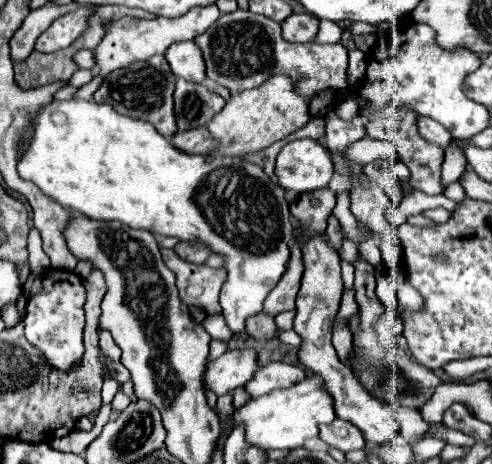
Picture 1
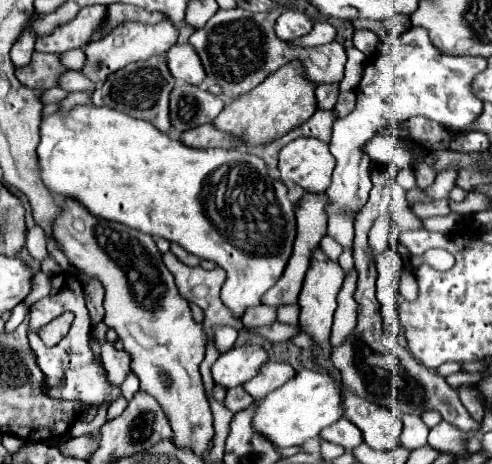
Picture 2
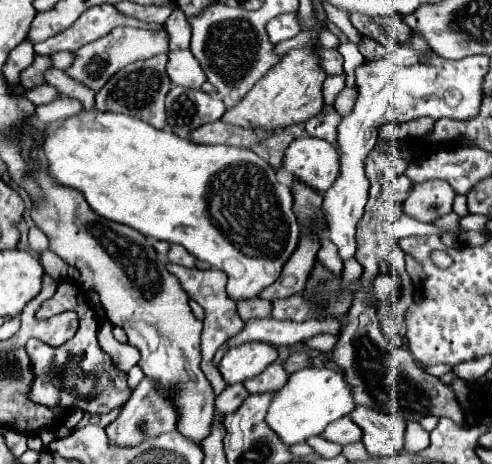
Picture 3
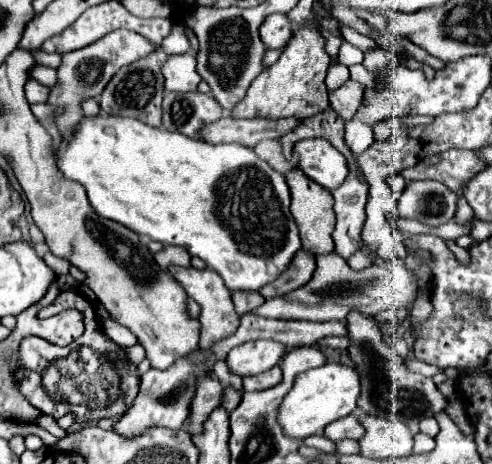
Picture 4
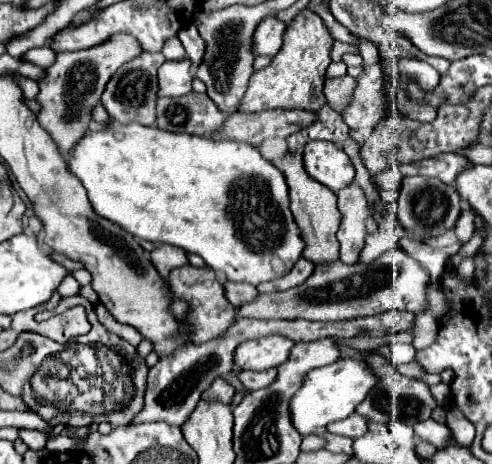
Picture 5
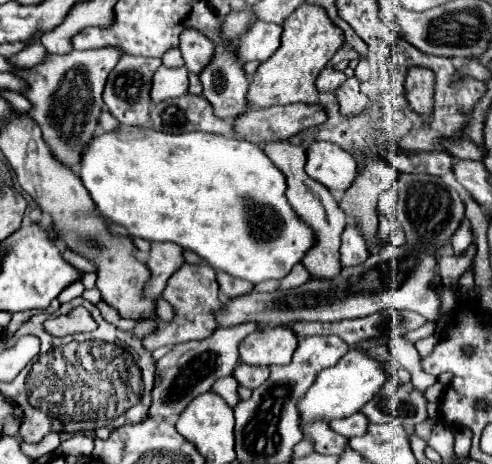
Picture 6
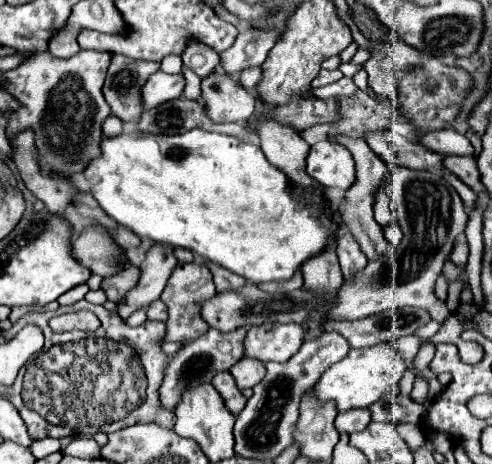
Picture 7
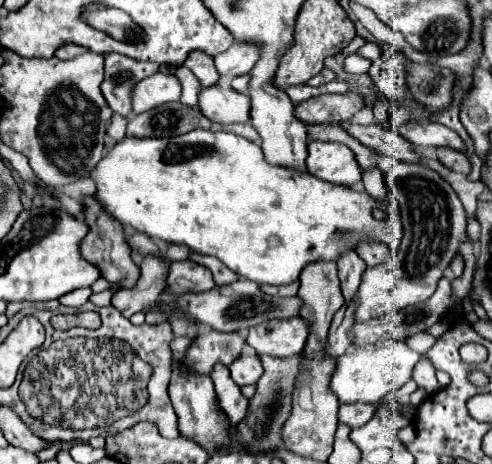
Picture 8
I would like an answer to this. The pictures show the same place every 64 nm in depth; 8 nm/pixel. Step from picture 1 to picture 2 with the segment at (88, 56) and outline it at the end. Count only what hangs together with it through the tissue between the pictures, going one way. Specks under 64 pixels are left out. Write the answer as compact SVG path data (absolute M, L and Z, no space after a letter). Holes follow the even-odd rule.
M68 50L60 54L60 64L68 70L78 70L84 66L84 52L82 50Z

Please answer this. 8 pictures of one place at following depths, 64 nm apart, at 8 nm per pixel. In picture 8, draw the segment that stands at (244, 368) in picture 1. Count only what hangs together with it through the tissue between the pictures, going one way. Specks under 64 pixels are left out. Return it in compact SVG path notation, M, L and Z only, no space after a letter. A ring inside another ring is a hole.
M296 316L290 320L268 320L250 328L248 344L258 354L268 354L276 358L296 356L302 352L310 334L308 320Z

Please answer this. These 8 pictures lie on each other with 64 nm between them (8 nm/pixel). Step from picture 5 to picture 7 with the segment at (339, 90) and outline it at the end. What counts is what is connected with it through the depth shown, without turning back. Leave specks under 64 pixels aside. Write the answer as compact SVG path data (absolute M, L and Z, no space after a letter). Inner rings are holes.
M320 70L318 78L312 80L312 88L332 84L332 82L336 82L336 80L340 80L340 78L342 78L342 72L340 72L340 70L332 70L332 72L330 72L330 70Z

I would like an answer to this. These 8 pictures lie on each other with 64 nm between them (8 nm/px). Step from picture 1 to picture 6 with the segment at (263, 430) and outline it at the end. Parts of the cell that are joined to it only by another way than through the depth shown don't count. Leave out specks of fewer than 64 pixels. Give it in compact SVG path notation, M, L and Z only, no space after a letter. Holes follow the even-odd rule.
M350 350L344 358L340 358L338 364L320 372L320 376L316 378L312 388L298 402L300 418L302 418L302 422L346 418L346 416L358 412L368 400L372 400L376 396L376 392L380 392L380 388L388 380L390 380L390 372L386 370L386 366L382 362L378 362L368 352Z

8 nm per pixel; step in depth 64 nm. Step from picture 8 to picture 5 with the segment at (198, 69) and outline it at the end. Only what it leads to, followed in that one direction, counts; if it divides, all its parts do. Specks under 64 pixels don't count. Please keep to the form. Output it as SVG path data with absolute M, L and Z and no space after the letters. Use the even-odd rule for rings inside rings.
M188 24L188 26L184 26L184 28L180 30L178 38L180 38L180 42L182 42L184 50L186 50L186 56L188 56L190 62L192 62L192 66L194 66L194 68L200 66L200 62L202 62L202 58L204 58L204 40L202 40L198 28L196 28L194 24Z

